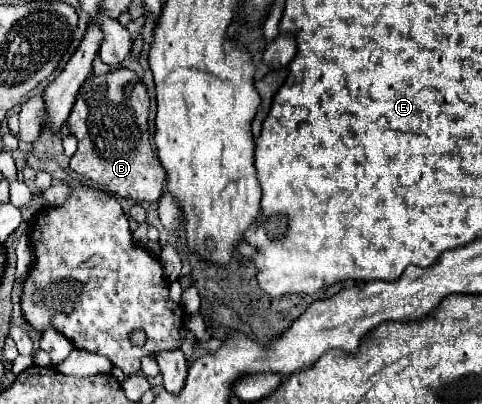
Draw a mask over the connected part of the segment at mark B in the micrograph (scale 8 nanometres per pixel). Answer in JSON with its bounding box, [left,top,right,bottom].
[66,67,166,201]

